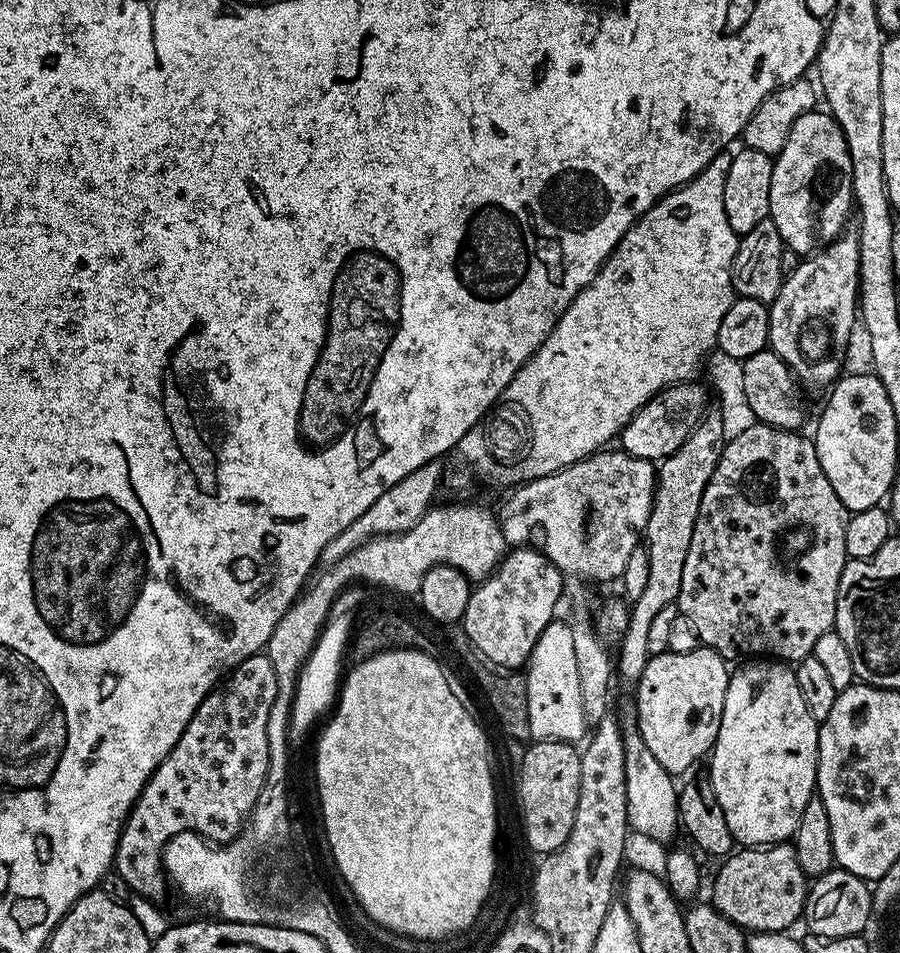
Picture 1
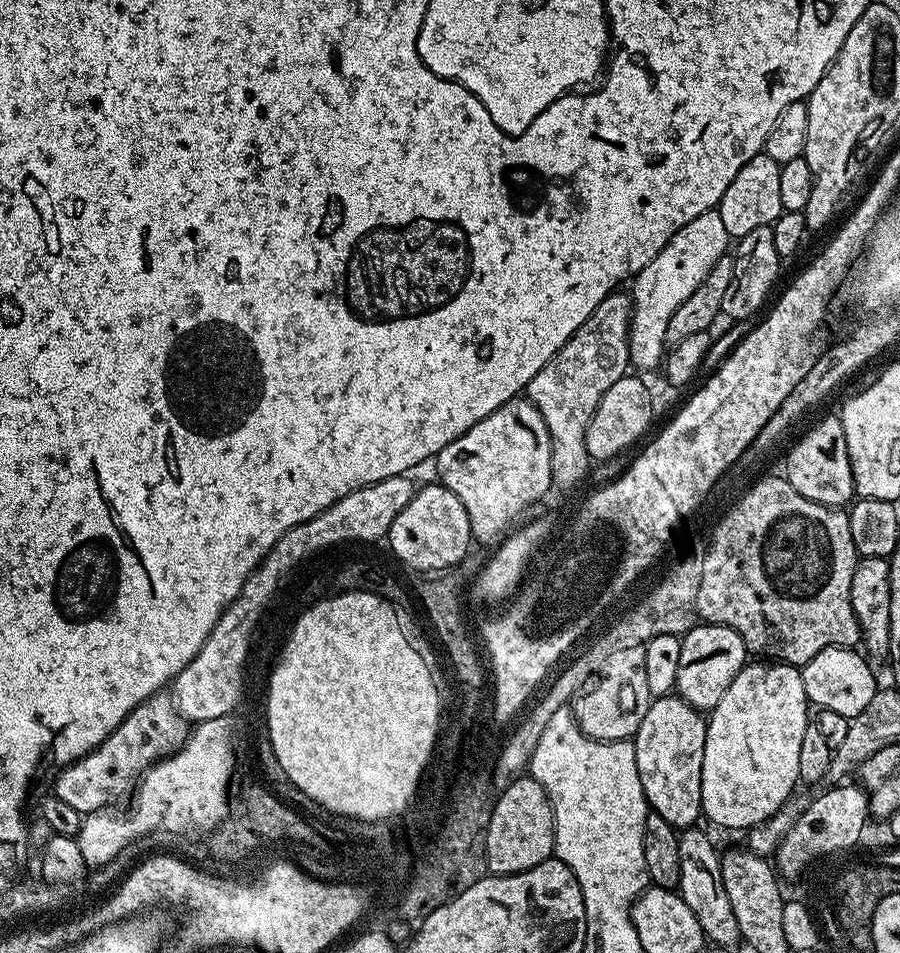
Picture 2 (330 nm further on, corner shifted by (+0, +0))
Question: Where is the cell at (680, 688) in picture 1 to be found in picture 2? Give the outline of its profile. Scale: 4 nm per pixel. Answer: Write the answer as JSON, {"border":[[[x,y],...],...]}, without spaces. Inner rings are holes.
{"border":[[[697,622],[685,632],[680,645],[682,655],[678,658],[678,678],[675,691],[681,700],[701,710],[711,710],[718,706],[722,694],[734,682],[736,675],[743,670],[750,653],[744,647],[742,638],[730,626]]]}

